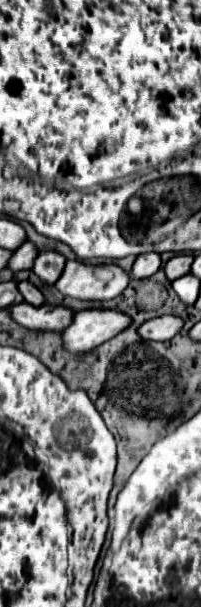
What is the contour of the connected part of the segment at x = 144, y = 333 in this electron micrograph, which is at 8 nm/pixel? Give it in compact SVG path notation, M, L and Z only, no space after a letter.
M160 316L144 322L138 326L138 336L144 340L170 340L174 338L182 328L182 318L178 316Z

